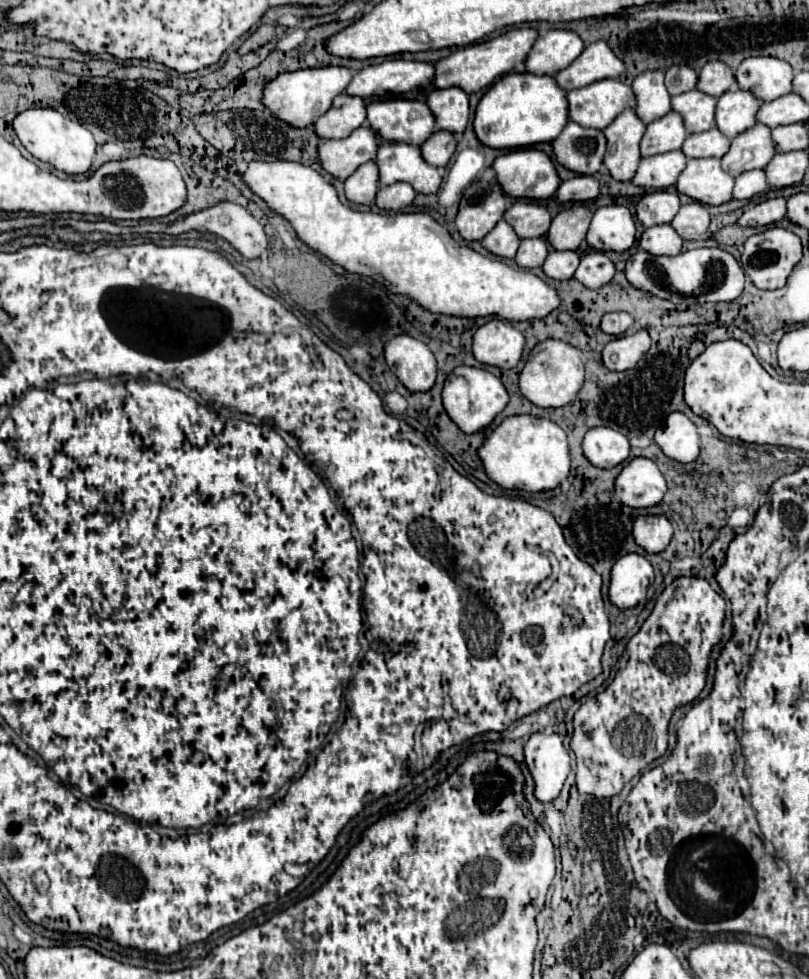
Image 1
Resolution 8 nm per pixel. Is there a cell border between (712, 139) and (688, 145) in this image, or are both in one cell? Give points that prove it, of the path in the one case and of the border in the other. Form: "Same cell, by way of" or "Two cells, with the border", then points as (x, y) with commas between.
Same cell, by way of (699, 140)

